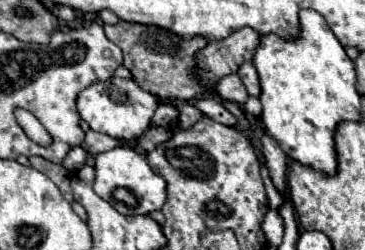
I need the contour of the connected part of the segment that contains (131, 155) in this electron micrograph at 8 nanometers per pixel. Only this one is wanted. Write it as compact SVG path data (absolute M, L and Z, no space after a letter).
M117 146L109 152L101 152L95 156L95 192L109 202L117 212L133 216L133 214L149 214L153 210L161 210L165 202L165 180L157 176L143 154L133 150L131 146Z

